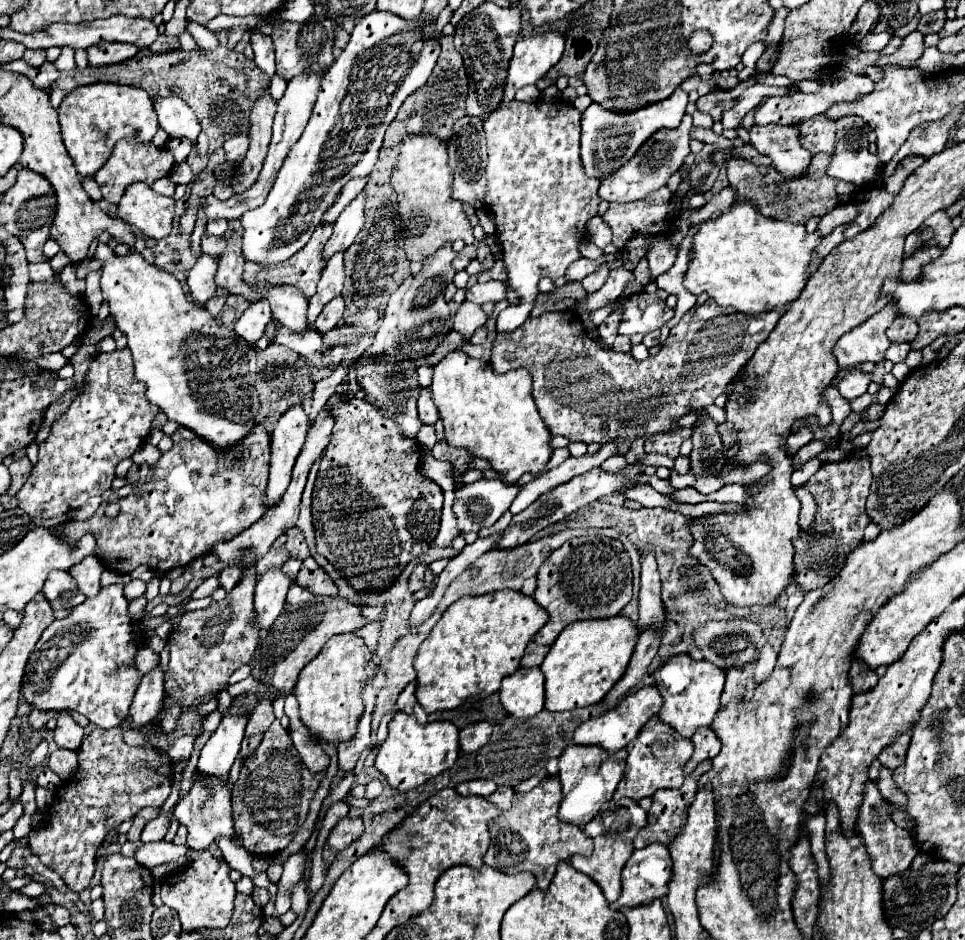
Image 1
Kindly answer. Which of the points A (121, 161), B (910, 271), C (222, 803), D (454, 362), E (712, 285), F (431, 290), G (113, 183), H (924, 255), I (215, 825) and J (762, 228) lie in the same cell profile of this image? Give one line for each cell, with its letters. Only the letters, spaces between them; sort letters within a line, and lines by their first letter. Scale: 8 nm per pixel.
A G
B H
C I
D
E J
F

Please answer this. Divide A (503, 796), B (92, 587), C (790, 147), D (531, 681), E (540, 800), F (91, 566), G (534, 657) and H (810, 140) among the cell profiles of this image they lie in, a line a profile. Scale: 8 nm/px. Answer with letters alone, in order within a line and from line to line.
A
B F
C
D
E
G
H

